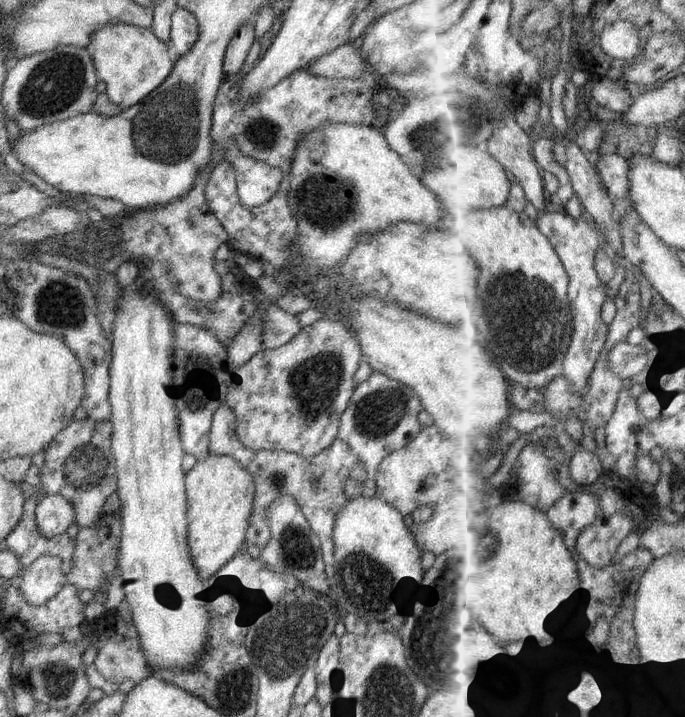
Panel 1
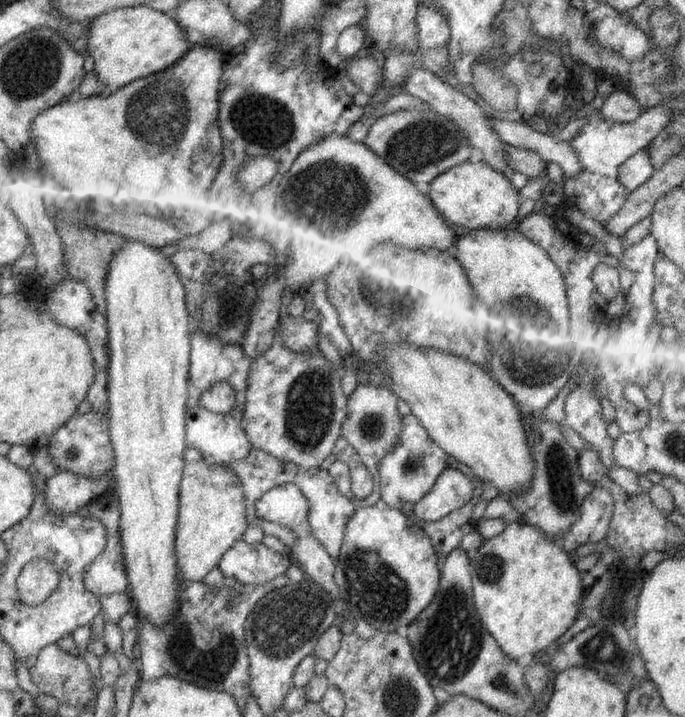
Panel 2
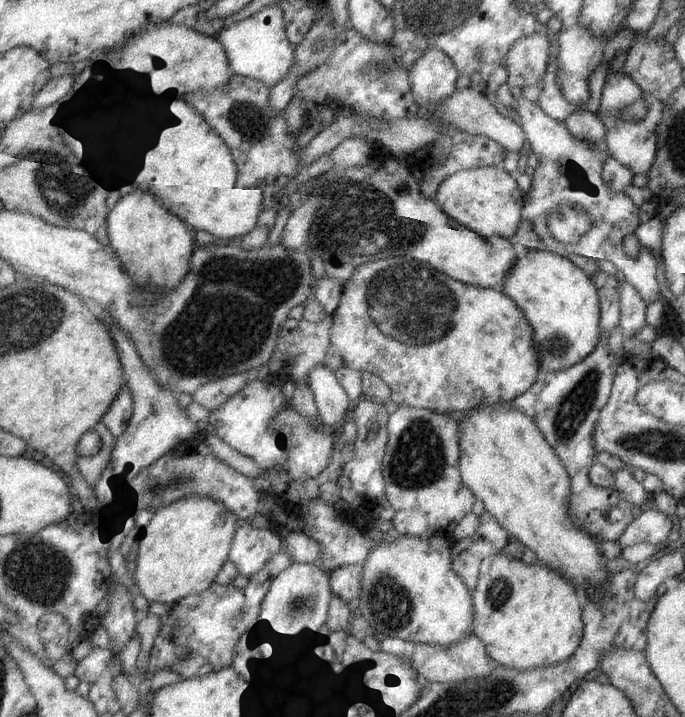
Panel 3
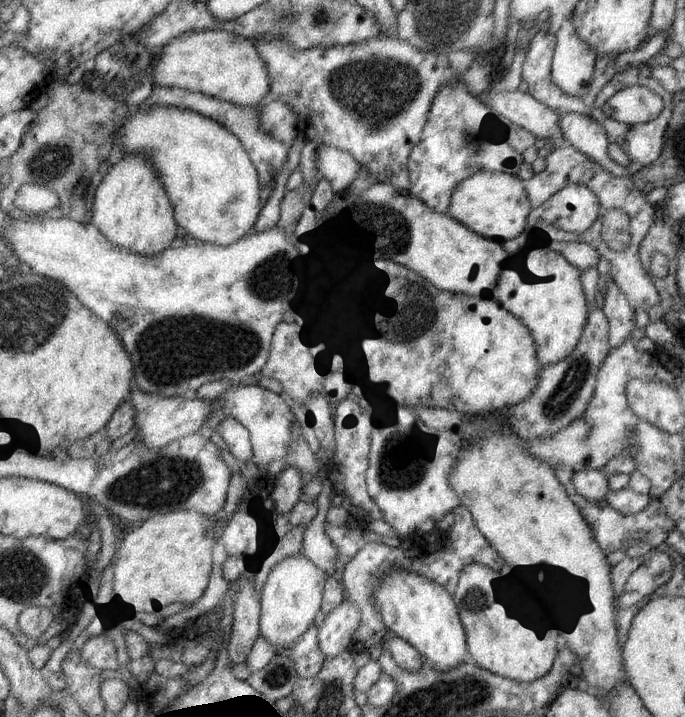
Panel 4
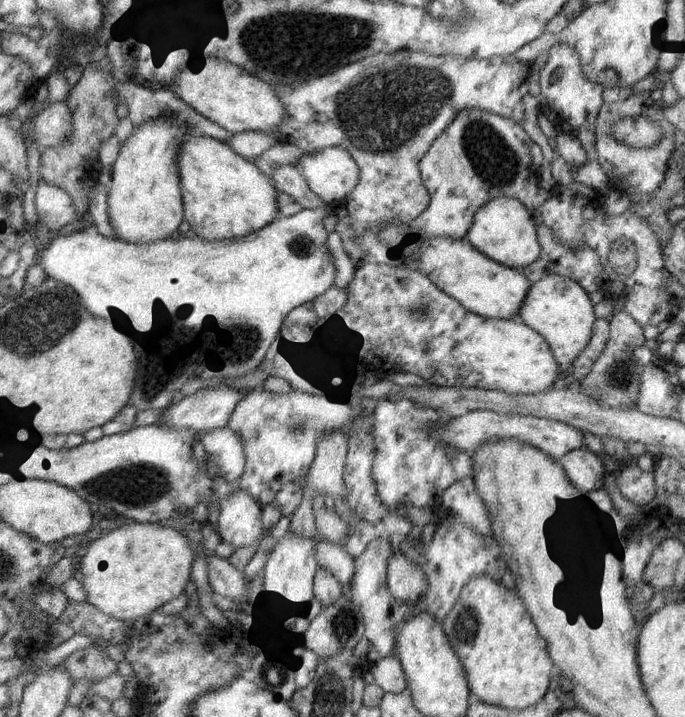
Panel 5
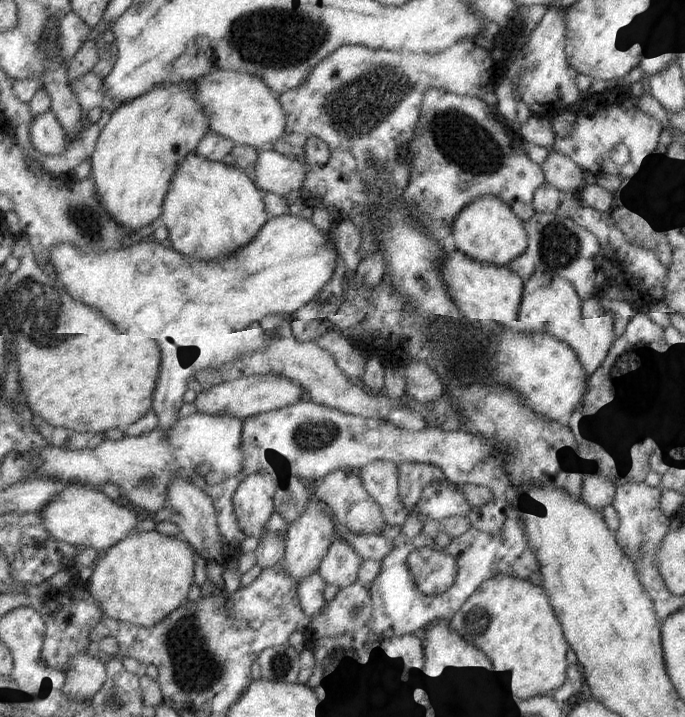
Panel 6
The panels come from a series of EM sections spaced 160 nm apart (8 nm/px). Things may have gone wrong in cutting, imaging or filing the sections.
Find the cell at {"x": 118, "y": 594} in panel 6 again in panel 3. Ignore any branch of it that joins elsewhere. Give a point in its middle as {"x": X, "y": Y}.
{"x": 186, "y": 543}

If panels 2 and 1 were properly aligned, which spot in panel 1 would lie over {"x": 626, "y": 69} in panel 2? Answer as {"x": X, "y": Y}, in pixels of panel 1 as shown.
{"x": 606, "y": 61}

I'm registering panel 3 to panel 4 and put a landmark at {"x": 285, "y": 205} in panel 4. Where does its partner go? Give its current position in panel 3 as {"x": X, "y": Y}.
{"x": 299, "y": 204}

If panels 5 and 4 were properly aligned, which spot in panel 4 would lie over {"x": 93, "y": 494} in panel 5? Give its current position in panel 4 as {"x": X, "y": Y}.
{"x": 107, "y": 500}

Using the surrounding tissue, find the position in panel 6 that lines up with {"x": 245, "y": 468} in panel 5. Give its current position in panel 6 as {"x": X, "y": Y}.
{"x": 260, "y": 467}

